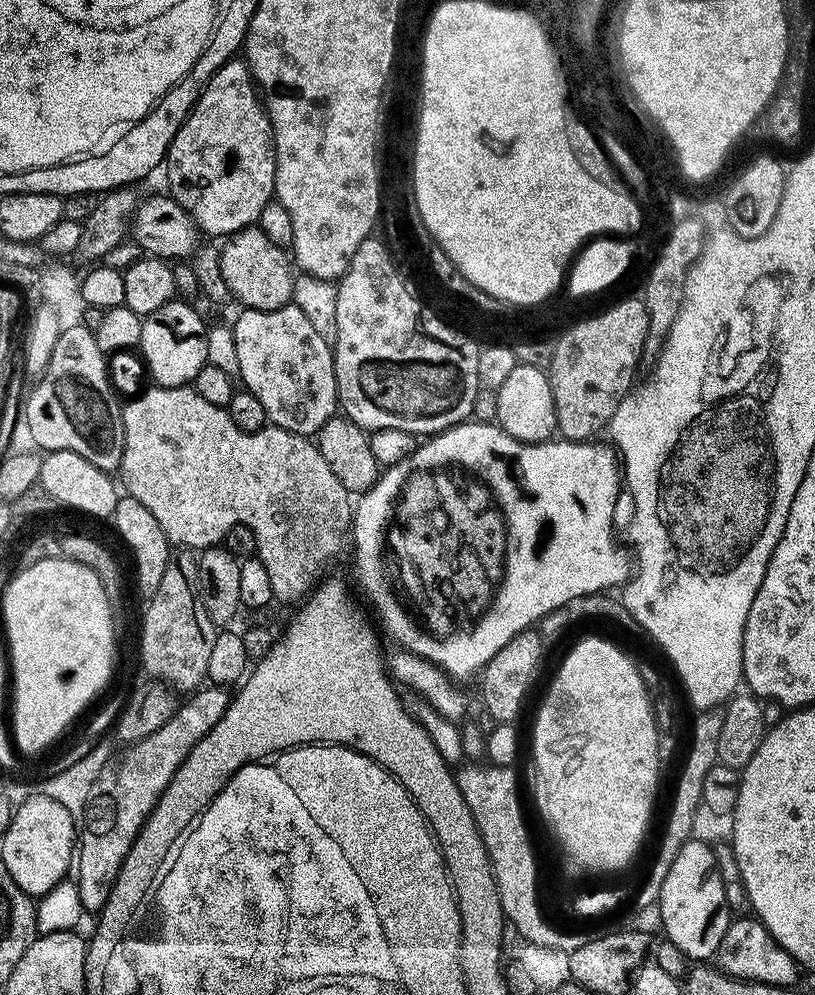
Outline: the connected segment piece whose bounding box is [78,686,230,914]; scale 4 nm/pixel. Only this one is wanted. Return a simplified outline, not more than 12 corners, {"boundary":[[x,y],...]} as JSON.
{"boundary":[[204,686],[112,757],[78,828],[80,907],[99,913],[178,766],[226,714]]}

